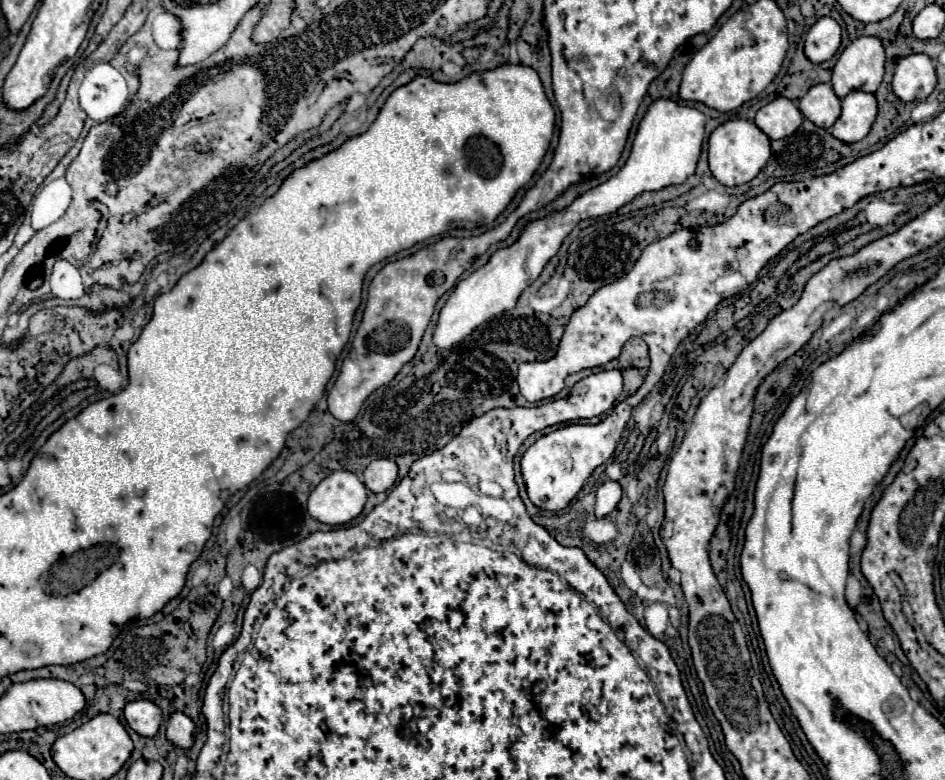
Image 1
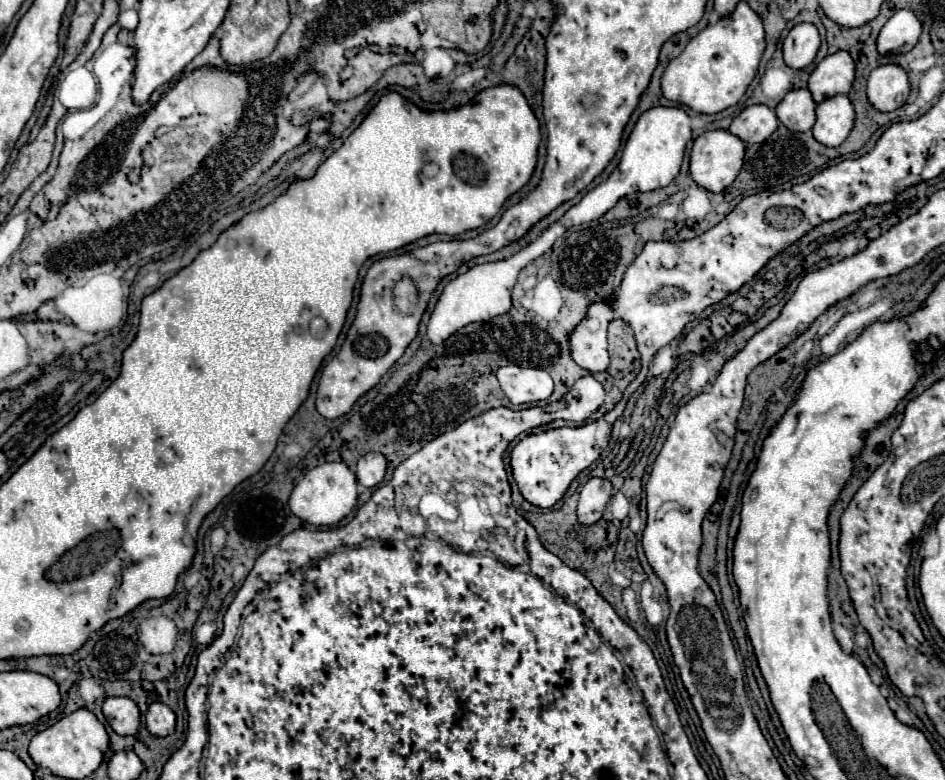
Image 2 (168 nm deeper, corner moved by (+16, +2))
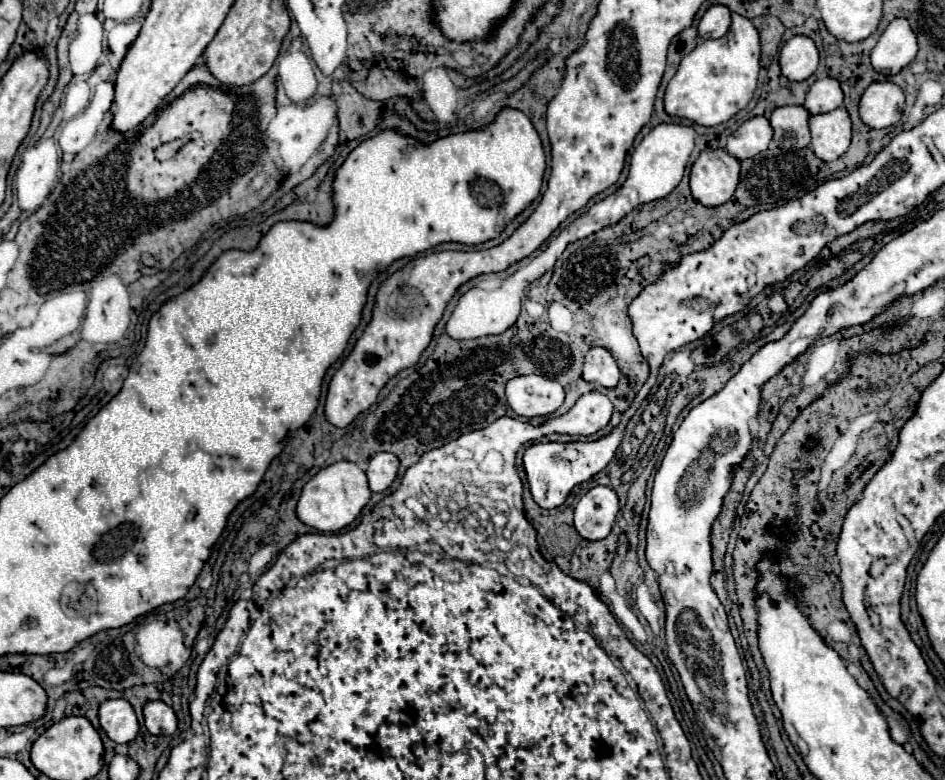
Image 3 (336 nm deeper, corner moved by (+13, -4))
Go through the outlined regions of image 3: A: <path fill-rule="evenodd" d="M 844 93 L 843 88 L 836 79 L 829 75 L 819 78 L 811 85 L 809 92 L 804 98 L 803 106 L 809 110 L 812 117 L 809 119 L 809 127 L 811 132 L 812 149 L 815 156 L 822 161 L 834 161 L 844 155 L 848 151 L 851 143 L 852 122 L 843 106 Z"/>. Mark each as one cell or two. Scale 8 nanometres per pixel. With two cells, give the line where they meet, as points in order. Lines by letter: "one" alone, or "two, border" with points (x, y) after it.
A: two, border (841, 107), (839, 106), (812, 116)

